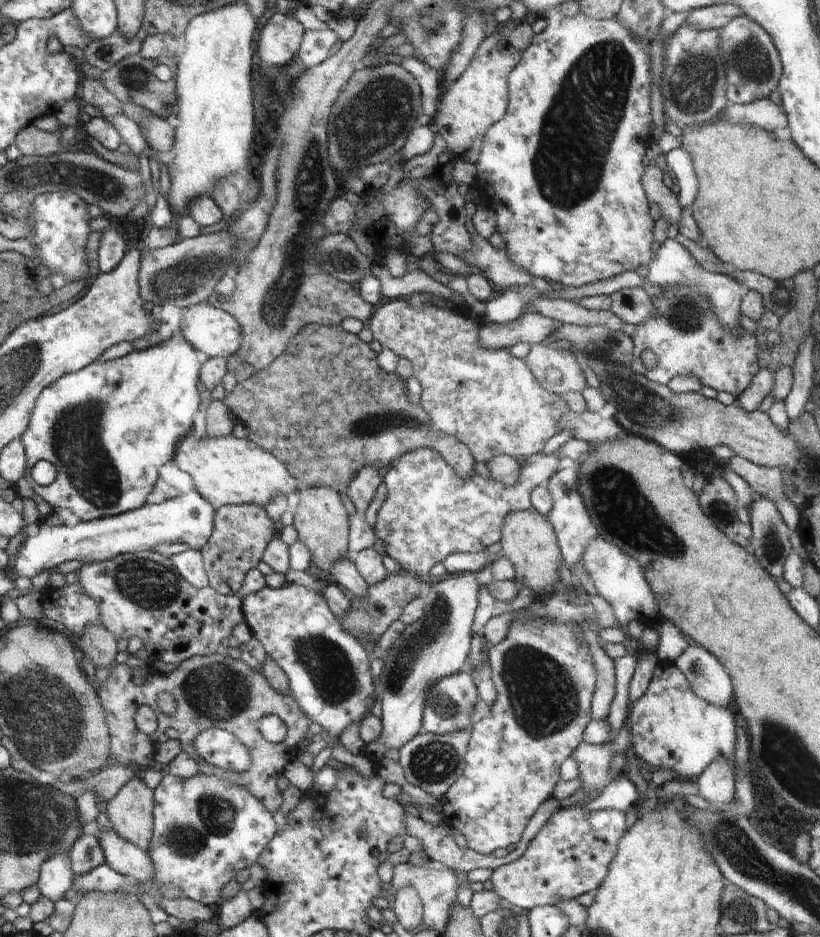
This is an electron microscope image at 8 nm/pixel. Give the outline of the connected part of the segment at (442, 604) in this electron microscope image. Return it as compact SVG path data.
M467 571L454 575L445 575L444 580L429 586L422 618L414 624L406 625L386 652L384 668L378 677L378 682L384 688L380 700L382 734L376 742L370 742L364 752L373 762L382 760L390 749L399 751L420 732L428 690L438 680L456 674L468 659L480 585L476 573Z

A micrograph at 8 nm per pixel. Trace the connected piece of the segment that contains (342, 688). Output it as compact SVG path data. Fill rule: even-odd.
M286 582L281 588L266 586L256 594L243 596L241 602L244 621L248 624L252 636L260 640L267 656L272 658L288 677L289 694L292 694L292 698L300 706L300 710L310 720L326 729L332 738L327 747L314 758L314 763L310 767L312 774L316 776L333 759L333 748L340 743L344 730L353 722L360 722L365 716L371 714L370 711L376 698L374 698L374 685L368 654L363 644L358 642L352 634L348 634L339 619L332 614L321 592Z

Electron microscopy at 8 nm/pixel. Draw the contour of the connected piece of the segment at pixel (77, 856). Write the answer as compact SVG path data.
M82 834L68 852L72 860L73 874L84 874L106 863L104 852L100 848L100 840L93 835Z

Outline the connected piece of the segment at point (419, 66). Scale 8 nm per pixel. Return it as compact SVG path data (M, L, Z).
M404 58L400 66L418 81L422 96L422 112L434 119L441 94L441 74L416 58Z

